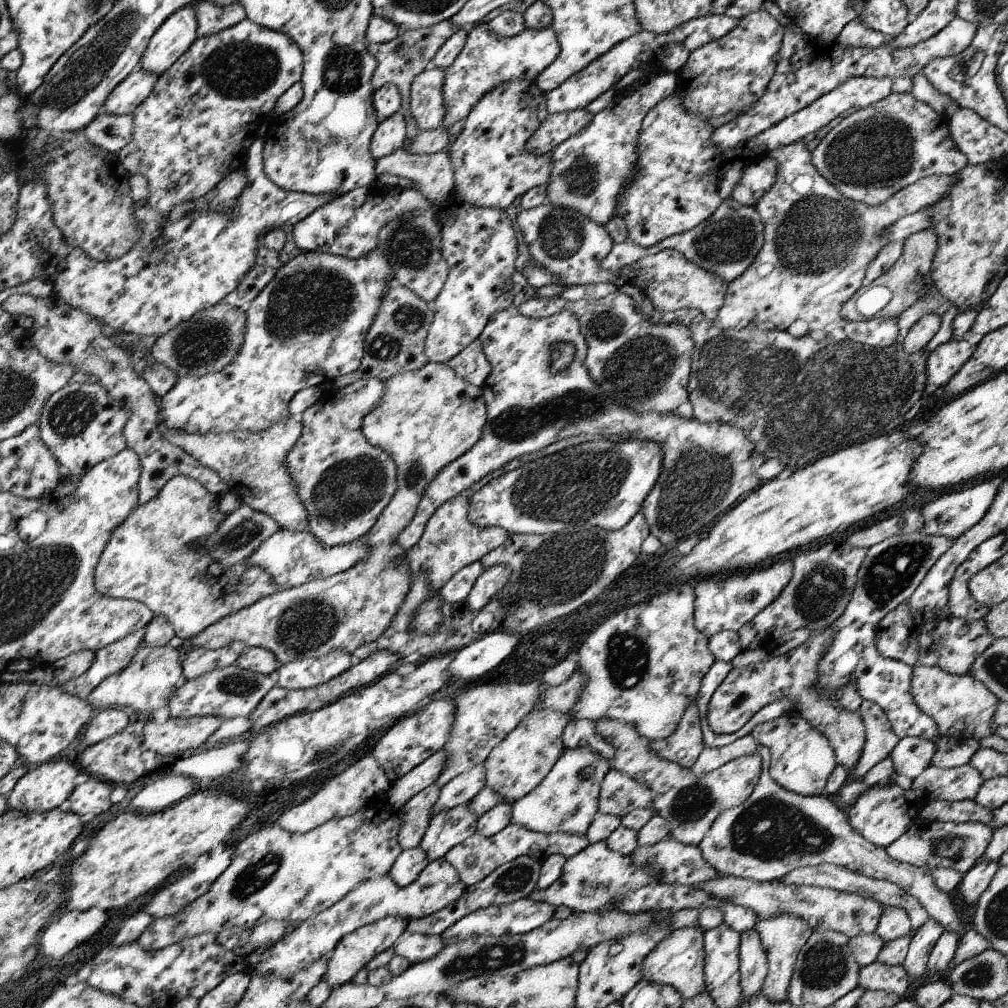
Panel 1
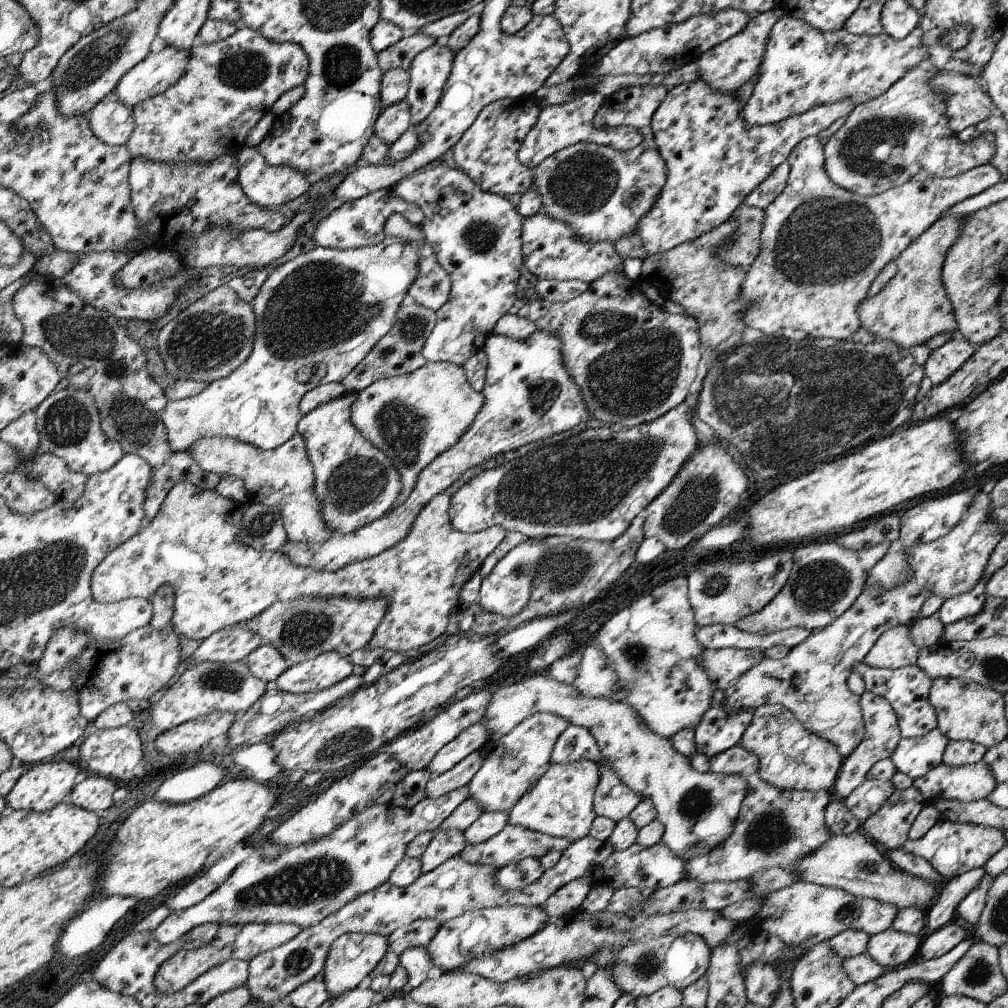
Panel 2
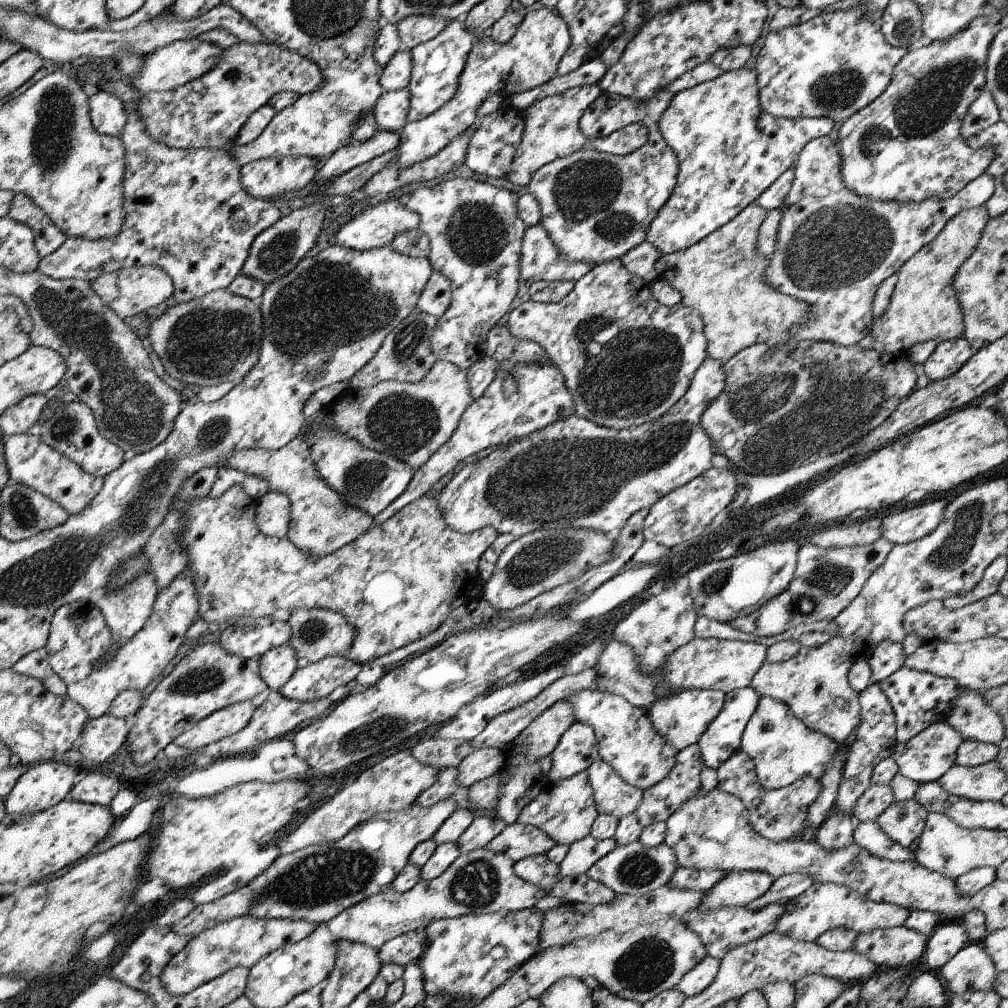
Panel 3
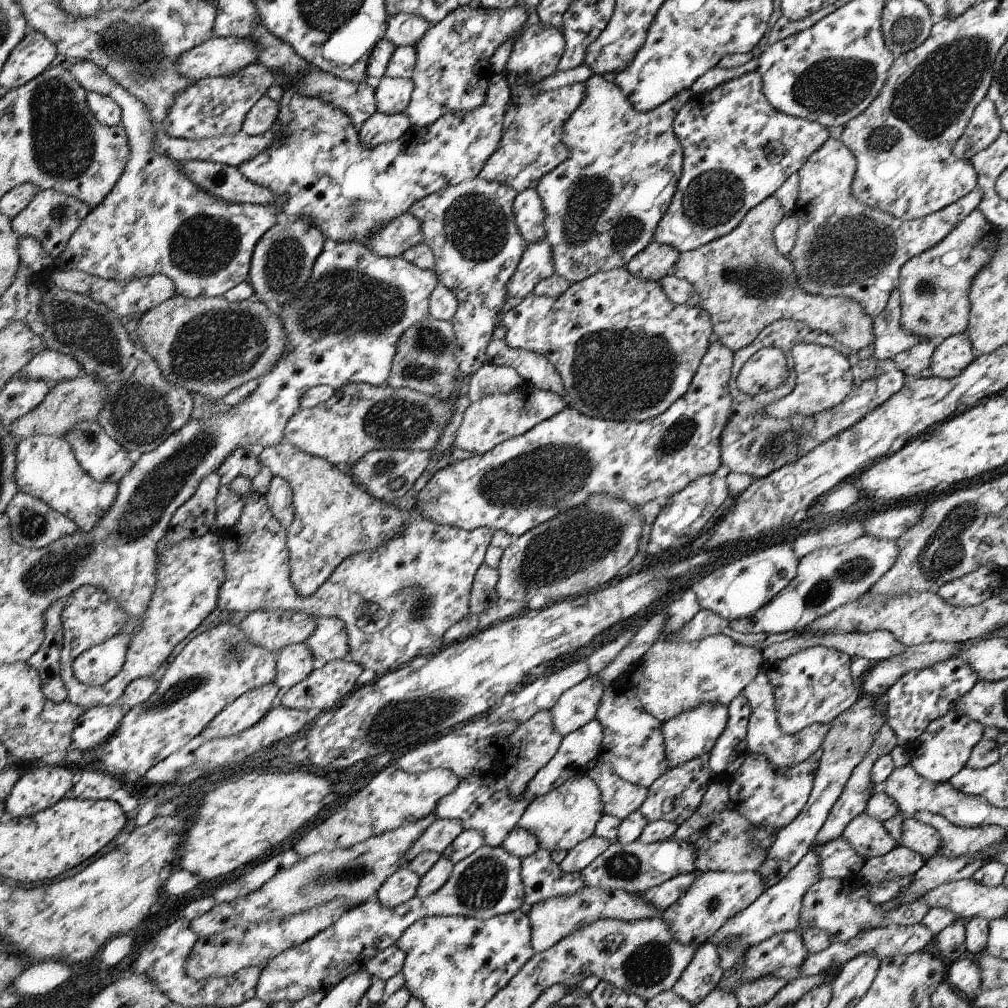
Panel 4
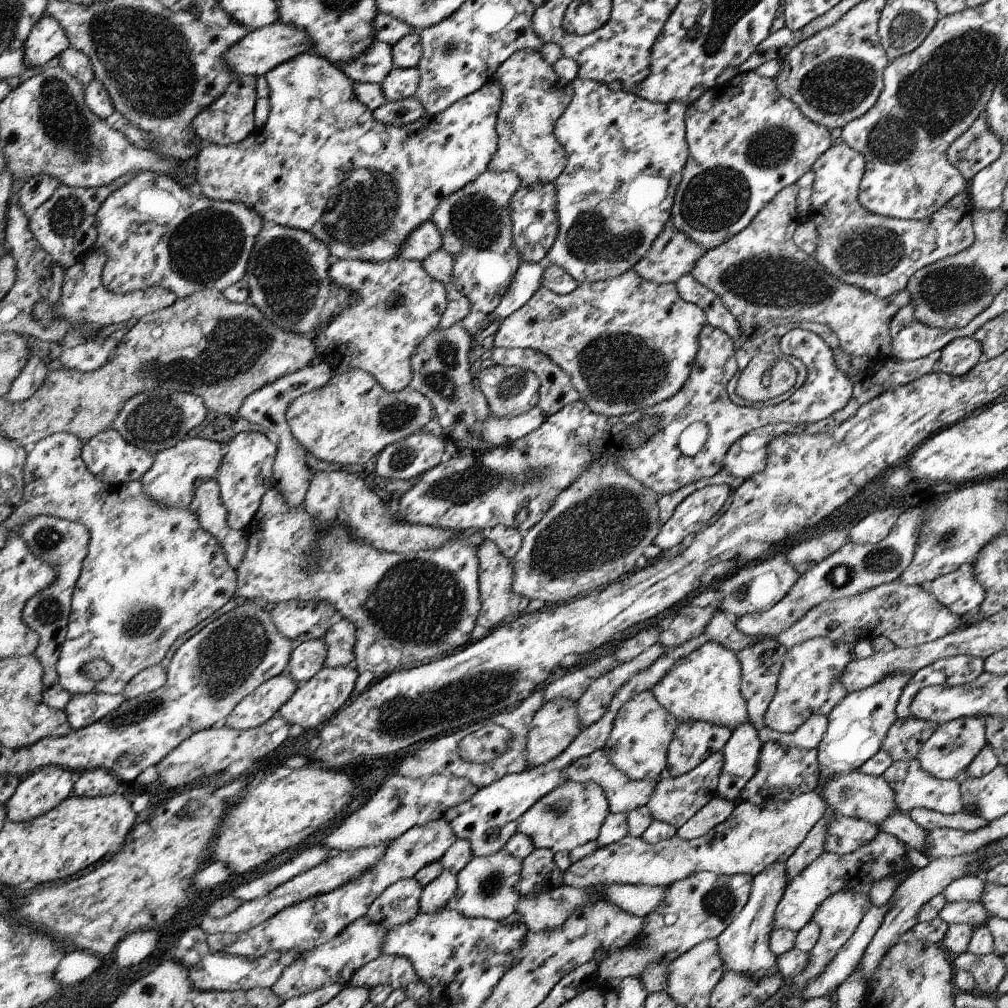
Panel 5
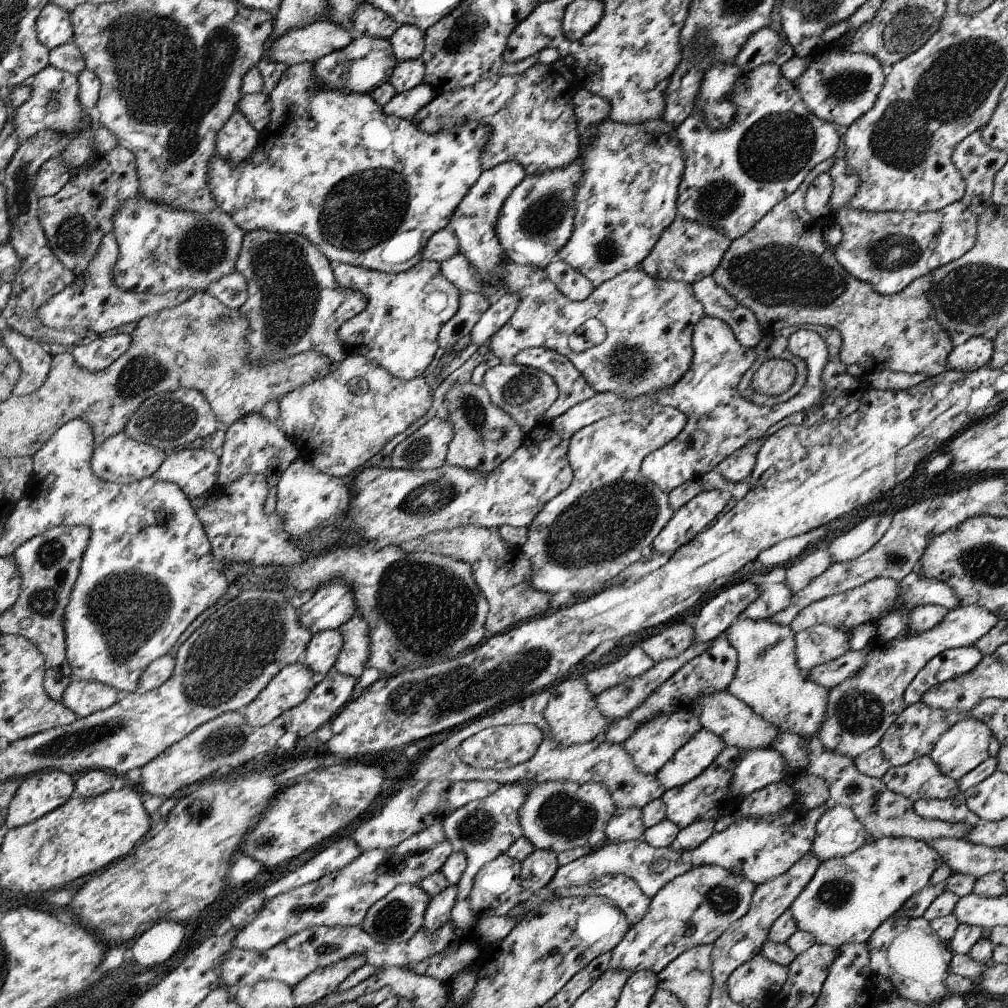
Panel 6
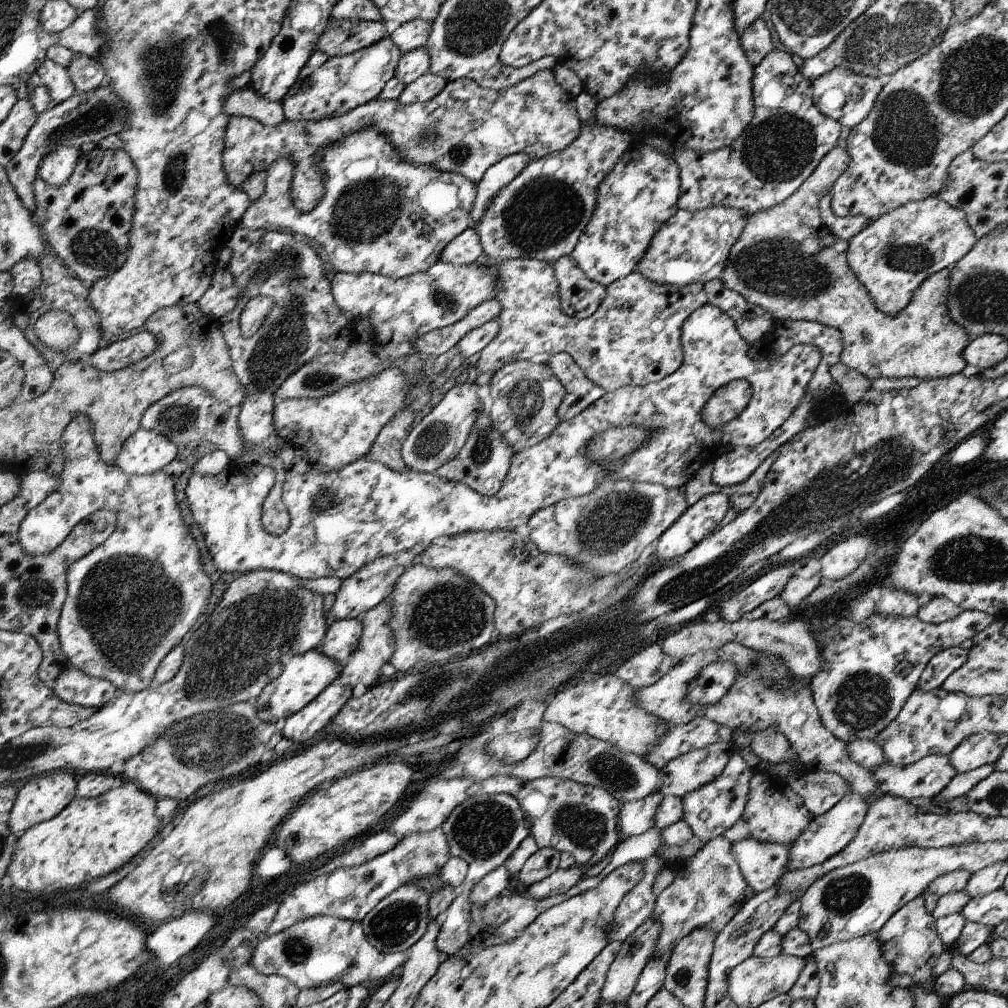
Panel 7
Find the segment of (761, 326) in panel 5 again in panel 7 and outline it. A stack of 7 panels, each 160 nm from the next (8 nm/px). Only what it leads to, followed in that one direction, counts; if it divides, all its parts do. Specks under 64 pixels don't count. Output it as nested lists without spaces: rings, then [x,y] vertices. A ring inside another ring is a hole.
[[[835,146],[791,197],[770,209],[748,216],[747,226],[731,250],[722,280],[730,290],[741,294],[749,303],[765,308],[777,322],[784,319],[806,319],[837,328],[843,334],[843,351],[839,361],[852,370],[858,370],[871,381],[880,377],[916,377],[921,381],[929,381],[961,373],[966,368],[965,353],[970,340],[967,330],[951,317],[950,307],[947,305],[952,268],[942,269],[928,277],[915,290],[906,309],[897,315],[888,316],[875,305],[867,288],[858,280],[855,271],[847,262],[848,242],[836,238],[822,221],[820,201],[830,192],[831,186],[847,172],[850,162],[850,152]]]

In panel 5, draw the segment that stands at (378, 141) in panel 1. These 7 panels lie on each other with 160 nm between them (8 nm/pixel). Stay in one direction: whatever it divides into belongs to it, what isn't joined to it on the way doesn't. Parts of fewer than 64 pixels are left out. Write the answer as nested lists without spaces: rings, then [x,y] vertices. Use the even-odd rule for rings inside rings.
[[[417,67],[392,69],[381,84],[386,100],[394,102],[411,97],[419,89],[420,79]]]

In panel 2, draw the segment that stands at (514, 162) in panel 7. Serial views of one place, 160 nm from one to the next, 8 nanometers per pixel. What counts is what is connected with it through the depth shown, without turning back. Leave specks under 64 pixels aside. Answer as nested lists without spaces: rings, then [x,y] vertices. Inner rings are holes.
[[[449,161],[428,166],[426,172],[410,175],[398,181],[393,188],[394,193],[409,203],[418,205],[423,211],[425,217],[420,225],[425,239],[451,280],[449,301],[435,312],[438,321],[423,346],[424,358],[434,362],[451,362],[462,367],[479,350],[483,350],[484,343],[493,334],[496,324],[516,302],[516,284],[522,268],[522,216],[516,212],[517,208],[510,204],[508,198],[485,191],[475,179]]]

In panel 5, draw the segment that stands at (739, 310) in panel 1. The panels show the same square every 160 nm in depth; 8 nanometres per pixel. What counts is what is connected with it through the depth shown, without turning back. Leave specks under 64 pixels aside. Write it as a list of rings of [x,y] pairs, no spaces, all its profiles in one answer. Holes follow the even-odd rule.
[[[844,142],[831,146],[815,162],[812,171],[814,171],[815,179],[811,194],[811,208],[805,216],[816,223],[819,232],[819,242],[812,255],[825,270],[829,270],[841,282],[863,288],[880,298],[890,297],[891,294],[900,293],[906,289],[911,278],[920,269],[944,257],[966,250],[975,241],[972,217],[976,210],[974,200],[966,191],[951,198],[932,217],[920,220],[890,218],[865,209],[859,202],[859,185],[862,184],[866,172],[866,158],[860,151],[852,149]]]

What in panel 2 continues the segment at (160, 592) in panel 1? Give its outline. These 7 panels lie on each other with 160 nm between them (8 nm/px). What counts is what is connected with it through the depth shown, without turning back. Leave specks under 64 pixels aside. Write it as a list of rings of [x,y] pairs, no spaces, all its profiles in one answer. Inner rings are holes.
[[[187,482],[175,484],[171,492],[167,494],[167,498],[164,500],[159,513],[151,521],[145,522],[142,530],[140,530],[138,534],[135,534],[131,541],[125,542],[122,546],[119,546],[114,550],[114,552],[111,552],[106,557],[103,564],[96,569],[93,581],[95,597],[103,603],[117,603],[132,597],[150,598],[154,596],[162,586],[170,586],[172,591],[175,592],[175,606],[171,622],[173,623],[174,628],[180,631],[180,634],[185,634],[188,638],[194,640],[204,640],[223,628],[232,627],[242,622],[246,623],[256,615],[263,613],[270,605],[274,605],[275,602],[278,601],[294,601],[303,596],[320,597],[321,599],[340,597],[358,600],[382,598],[387,599],[387,602],[390,603],[390,609],[387,610],[387,614],[384,616],[379,628],[375,630],[374,637],[371,638],[367,648],[383,648],[384,651],[394,653],[412,652],[413,650],[419,649],[421,646],[434,641],[435,638],[438,638],[447,632],[447,626],[450,624],[450,616],[453,612],[452,608],[454,608],[454,604],[458,602],[458,596],[460,596],[462,587],[472,578],[472,576],[474,576],[474,574],[480,571],[486,558],[495,552],[495,549],[502,544],[504,537],[507,536],[507,531],[501,526],[490,527],[479,533],[463,533],[456,530],[452,525],[452,498],[444,493],[440,493],[438,496],[431,498],[429,504],[420,514],[418,514],[418,518],[416,518],[411,532],[408,533],[399,544],[391,546],[390,549],[383,550],[382,553],[377,554],[375,557],[353,562],[351,565],[343,566],[339,571],[332,572],[315,569],[314,567],[297,565],[288,558],[288,555],[282,549],[270,552],[254,548],[253,546],[238,544],[238,541],[240,541],[239,532],[243,511],[242,506],[243,505],[239,504],[237,501],[224,498],[219,491],[214,489],[200,488],[195,484]]]

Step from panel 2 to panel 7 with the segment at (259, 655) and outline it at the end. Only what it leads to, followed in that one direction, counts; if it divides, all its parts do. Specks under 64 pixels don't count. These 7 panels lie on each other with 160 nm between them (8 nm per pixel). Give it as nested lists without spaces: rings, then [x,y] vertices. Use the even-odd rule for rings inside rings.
[[[357,618],[333,620],[327,637],[319,646],[319,650],[335,659],[340,666],[350,660],[352,653],[359,648],[359,640],[363,636],[363,622]]]

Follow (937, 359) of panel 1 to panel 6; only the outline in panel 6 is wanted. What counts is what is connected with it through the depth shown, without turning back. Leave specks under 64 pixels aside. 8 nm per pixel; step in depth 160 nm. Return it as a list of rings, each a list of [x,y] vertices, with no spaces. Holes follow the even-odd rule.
[[[977,335],[952,349],[947,368],[967,374],[988,364],[995,354],[995,345],[989,335]]]

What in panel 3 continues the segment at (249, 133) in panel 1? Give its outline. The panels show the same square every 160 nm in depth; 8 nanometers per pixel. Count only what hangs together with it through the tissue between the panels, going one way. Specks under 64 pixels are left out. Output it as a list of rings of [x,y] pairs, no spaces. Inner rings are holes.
[[[239,42],[224,50],[219,63],[200,78],[169,92],[146,94],[139,113],[153,139],[175,149],[220,149],[234,142],[251,114],[283,91],[304,96],[324,84],[319,66],[274,43]]]

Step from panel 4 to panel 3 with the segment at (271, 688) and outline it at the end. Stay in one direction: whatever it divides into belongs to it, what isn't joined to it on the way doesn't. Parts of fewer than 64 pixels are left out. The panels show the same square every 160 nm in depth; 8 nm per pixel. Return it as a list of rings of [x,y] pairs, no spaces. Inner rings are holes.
[[[252,701],[234,703],[217,710],[204,720],[189,728],[186,732],[175,738],[173,744],[184,748],[204,748],[210,742],[218,742],[224,736],[230,736],[240,732],[254,717],[255,708]]]

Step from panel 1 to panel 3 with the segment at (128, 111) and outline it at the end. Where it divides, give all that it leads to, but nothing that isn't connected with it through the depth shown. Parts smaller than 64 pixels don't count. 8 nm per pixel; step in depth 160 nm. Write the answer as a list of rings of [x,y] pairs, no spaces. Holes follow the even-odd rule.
[[[198,37],[179,40],[162,48],[157,48],[151,54],[148,54],[140,74],[132,79],[133,87],[136,87],[144,96],[152,92],[158,93],[174,90],[212,70],[219,63],[224,50],[226,49],[206,41],[201,41]]]

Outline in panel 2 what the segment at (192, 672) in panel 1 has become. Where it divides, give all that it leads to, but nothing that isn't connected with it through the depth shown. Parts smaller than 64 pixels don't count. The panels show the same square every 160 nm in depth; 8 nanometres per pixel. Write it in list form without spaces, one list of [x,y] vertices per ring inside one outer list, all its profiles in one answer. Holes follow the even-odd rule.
[[[244,622],[223,628],[205,638],[190,657],[192,664],[200,664],[202,661],[229,663],[244,660],[262,644],[263,638],[243,624]]]

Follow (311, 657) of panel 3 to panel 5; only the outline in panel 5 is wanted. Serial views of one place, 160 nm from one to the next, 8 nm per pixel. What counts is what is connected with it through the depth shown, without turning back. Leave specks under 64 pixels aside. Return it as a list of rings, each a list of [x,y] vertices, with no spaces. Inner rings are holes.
[[[340,617],[326,631],[323,639],[328,645],[326,666],[339,669],[354,663],[355,646],[358,644],[355,623]]]

